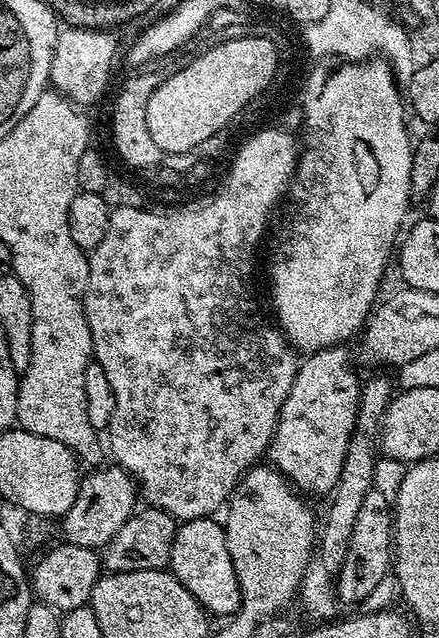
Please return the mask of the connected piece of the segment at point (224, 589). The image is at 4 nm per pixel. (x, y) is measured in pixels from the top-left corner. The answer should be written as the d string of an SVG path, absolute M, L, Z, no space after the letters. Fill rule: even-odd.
M217 518L185 520L175 530L170 554L169 570L200 601L211 616L235 616L242 605L242 590L236 577L236 569L232 565L232 553L228 553L226 528Z

